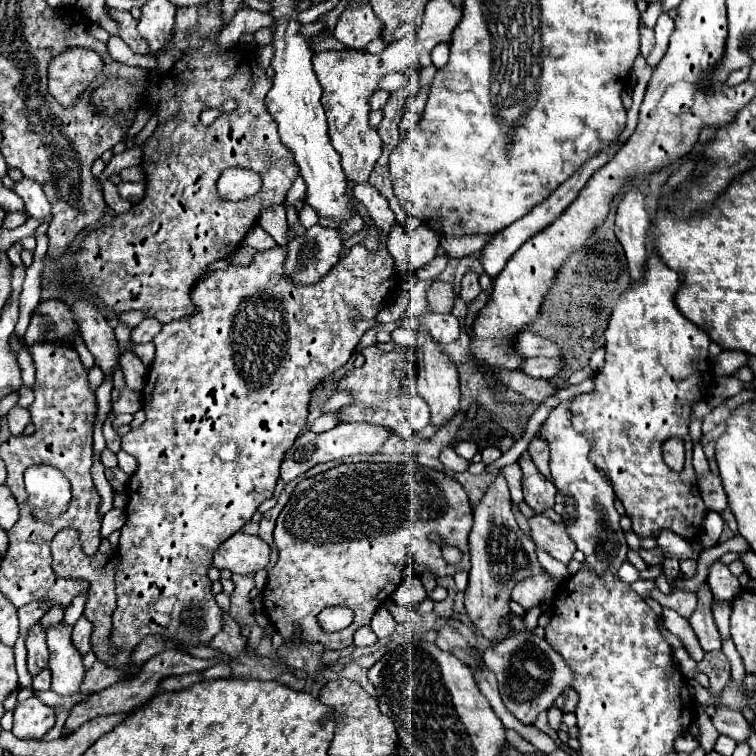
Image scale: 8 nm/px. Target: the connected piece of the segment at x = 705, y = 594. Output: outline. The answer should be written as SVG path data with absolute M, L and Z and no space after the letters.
M707 582L700 585L697 596L697 609L689 617L689 623L695 631L695 635L699 637L703 651L717 651L717 649L721 649L721 637L719 637L717 625L713 621L711 611L713 595Z

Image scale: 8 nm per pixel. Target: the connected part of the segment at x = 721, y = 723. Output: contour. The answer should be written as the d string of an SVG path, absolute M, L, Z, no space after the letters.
M717 709L713 725L721 735L727 735L731 739L735 739L737 743L749 739L749 735L753 733L753 725L737 711L729 711L729 709Z

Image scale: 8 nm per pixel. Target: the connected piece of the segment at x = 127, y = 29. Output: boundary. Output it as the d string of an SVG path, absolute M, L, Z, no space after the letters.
M109 9L109 15L111 19L115 19L121 27L121 39L135 51L135 53L141 53L145 55L149 49L147 49L147 43L141 39L141 35L137 33L137 21L131 17L129 11L119 11L119 9Z

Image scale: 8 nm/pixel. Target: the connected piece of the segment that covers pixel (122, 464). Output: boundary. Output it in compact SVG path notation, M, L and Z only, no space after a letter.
M122 449L116 455L118 459L118 467L128 475L132 475L137 469L135 458Z

